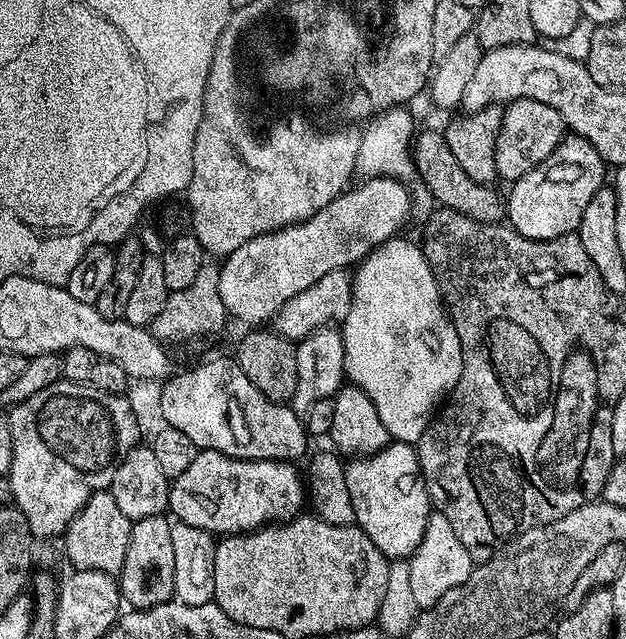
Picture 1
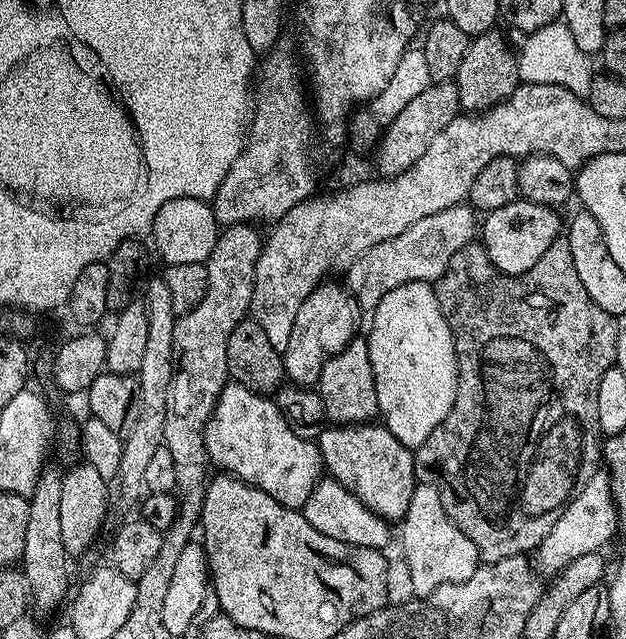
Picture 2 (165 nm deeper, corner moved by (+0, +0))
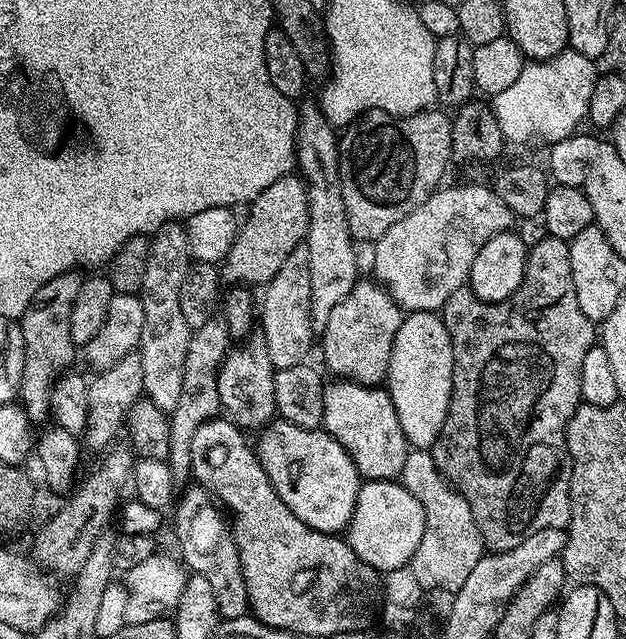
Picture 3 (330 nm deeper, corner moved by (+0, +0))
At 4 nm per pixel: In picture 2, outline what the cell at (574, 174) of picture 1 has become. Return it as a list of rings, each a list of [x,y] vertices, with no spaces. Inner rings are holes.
[[[523,198],[510,202],[510,206],[502,206],[502,210],[494,210],[493,212],[487,213],[482,220],[482,243],[485,250],[488,252],[488,256],[494,262],[494,266],[497,268],[497,270],[510,274],[511,276],[517,276],[526,270],[530,270],[530,266],[534,266],[534,262],[538,262],[538,258],[542,258],[542,254],[546,254],[546,250],[550,250],[552,243],[561,235],[562,220],[560,224],[560,215],[561,213],[555,208],[547,208],[546,206],[535,204],[534,202],[530,202],[529,200],[525,200]]]

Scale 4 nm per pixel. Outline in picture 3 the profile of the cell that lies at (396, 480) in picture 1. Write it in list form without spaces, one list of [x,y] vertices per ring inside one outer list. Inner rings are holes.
[[[339,378],[325,383],[322,427],[340,443],[346,454],[350,454],[358,474],[365,481],[395,481],[402,474],[410,445],[406,434],[402,434],[398,410],[394,410],[394,402],[387,387],[371,388],[365,384],[356,384],[353,380]]]

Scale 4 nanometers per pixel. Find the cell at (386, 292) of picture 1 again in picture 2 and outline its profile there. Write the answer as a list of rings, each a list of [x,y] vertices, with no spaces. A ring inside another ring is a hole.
[[[406,282],[406,286],[390,290],[390,294],[386,294],[386,298],[382,298],[382,302],[371,309],[370,316],[372,325],[368,328],[366,339],[370,350],[370,366],[374,370],[374,386],[378,390],[379,419],[390,430],[390,434],[398,438],[398,442],[413,450],[418,449],[422,442],[426,442],[426,438],[430,438],[434,426],[438,426],[438,422],[450,414],[450,406],[454,406],[458,370],[452,331],[431,283]]]

